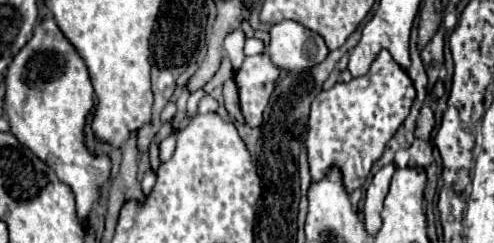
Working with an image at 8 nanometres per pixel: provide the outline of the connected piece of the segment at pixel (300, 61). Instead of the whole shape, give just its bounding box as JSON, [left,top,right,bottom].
[268,19,330,71]

